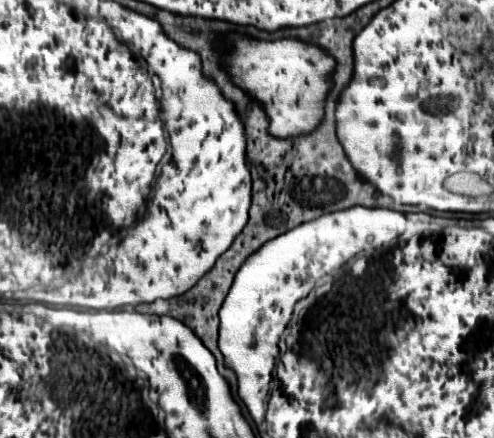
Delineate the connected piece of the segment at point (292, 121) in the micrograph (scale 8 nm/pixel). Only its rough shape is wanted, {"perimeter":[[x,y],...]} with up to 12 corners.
{"perimeter":[[232,38],[228,72],[276,138],[324,118],[332,58],[296,38]]}

